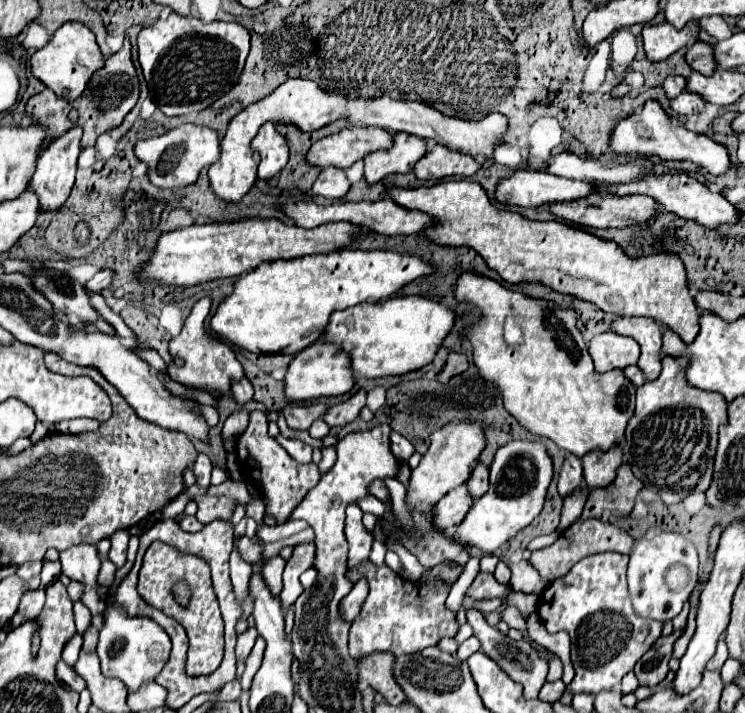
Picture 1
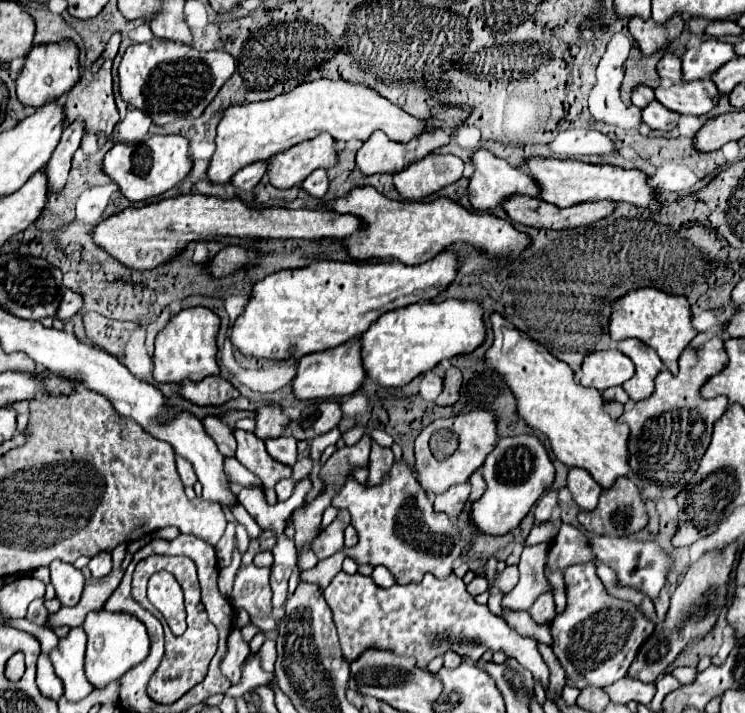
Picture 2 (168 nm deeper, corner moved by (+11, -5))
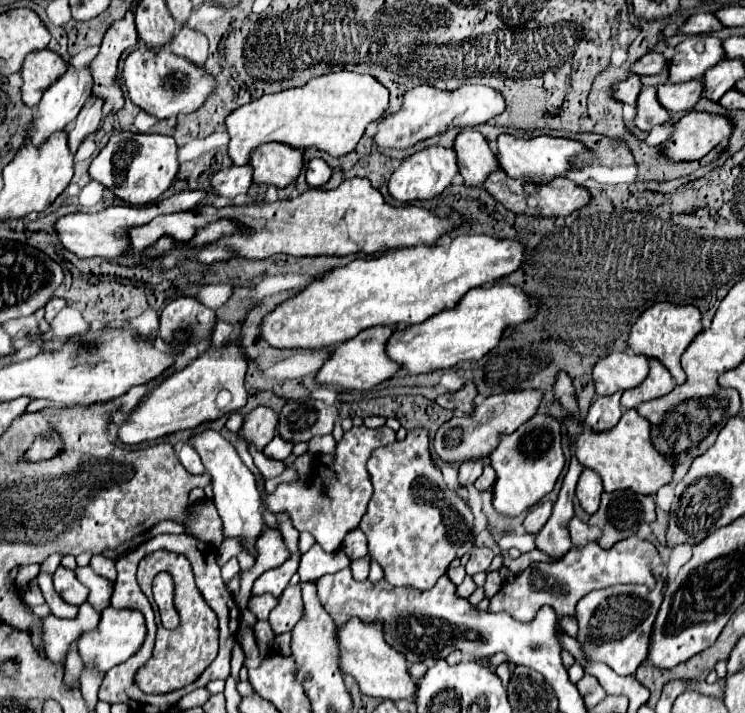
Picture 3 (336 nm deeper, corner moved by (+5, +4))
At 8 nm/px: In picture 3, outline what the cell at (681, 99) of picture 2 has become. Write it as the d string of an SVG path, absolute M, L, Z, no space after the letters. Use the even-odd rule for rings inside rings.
M699 79L687 81L687 83L663 83L657 85L657 101L669 111L689 111L695 107L695 103L703 95L703 83Z

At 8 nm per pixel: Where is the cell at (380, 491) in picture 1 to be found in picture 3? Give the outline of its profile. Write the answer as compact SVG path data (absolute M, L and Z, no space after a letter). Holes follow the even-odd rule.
M415 427L407 431L407 437L403 441L395 441L387 447L375 449L367 461L367 473L373 485L373 497L359 529L367 535L369 557L381 565L387 583L395 587L415 587L419 591L431 589L437 579L445 575L451 561L461 559L465 553L471 551L475 537L473 513L469 505L445 485L441 471L431 459L429 429Z

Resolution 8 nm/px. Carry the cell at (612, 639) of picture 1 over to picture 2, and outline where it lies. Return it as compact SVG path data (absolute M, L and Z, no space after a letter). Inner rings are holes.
M585 562L577 564L565 570L565 594L567 594L567 606L563 612L555 614L551 620L551 636L553 636L553 652L567 674L567 686L585 688L585 686L597 686L605 688L617 680L621 680L627 674L629 664L633 662L639 646L651 636L653 624L631 604L619 598L613 598L607 594L603 582L597 576L597 564Z

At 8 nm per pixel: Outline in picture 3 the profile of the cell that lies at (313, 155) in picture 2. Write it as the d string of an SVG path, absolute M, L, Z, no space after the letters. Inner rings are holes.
M267 143L251 151L249 165L253 167L253 185L275 185L283 189L301 173L303 151L283 147L281 143Z

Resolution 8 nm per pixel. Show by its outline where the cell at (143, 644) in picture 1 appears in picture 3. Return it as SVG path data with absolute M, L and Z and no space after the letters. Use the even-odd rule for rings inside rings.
M107 607L101 613L99 625L79 639L79 653L85 663L93 663L101 671L109 671L111 667L115 667L115 665L127 661L131 655L135 655L139 651L143 639L145 639L145 619L139 611Z

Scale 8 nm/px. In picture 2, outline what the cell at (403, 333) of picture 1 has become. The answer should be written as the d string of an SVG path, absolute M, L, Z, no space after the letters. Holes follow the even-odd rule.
M445 300L445 302L419 302L409 304L379 316L367 332L359 336L361 342L361 358L365 376L375 380L383 388L399 388L409 384L415 376L431 370L439 360L451 358L457 354L465 354L475 350L485 340L485 326L483 326L483 310L477 302L461 302L461 300Z

